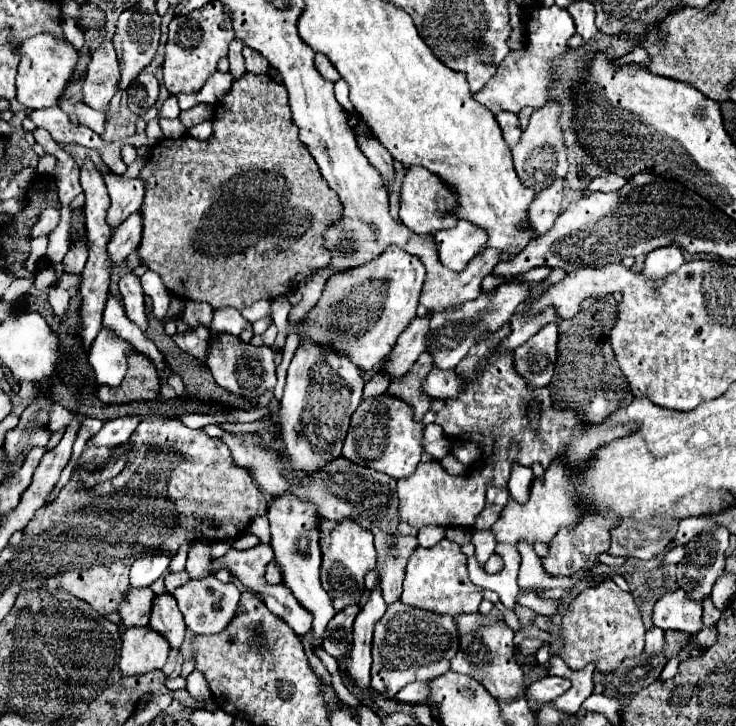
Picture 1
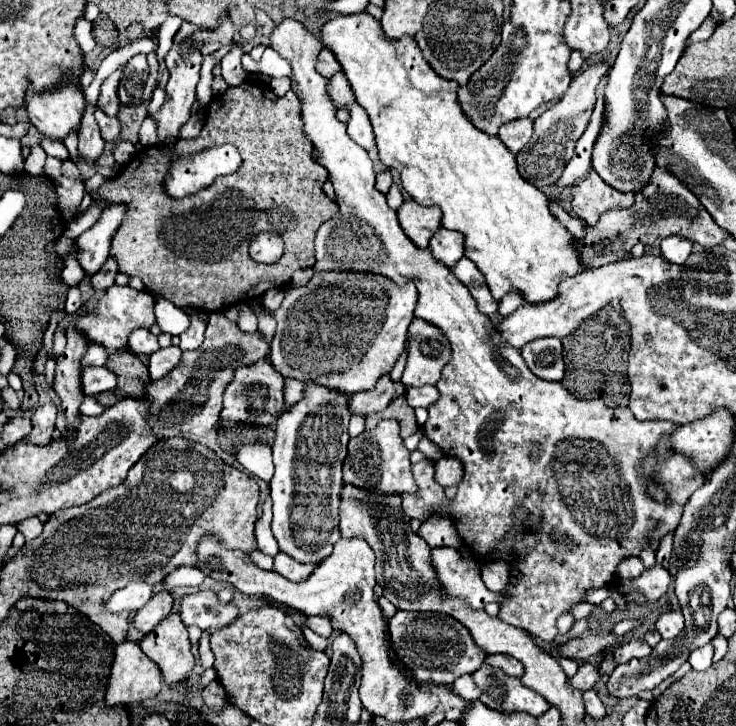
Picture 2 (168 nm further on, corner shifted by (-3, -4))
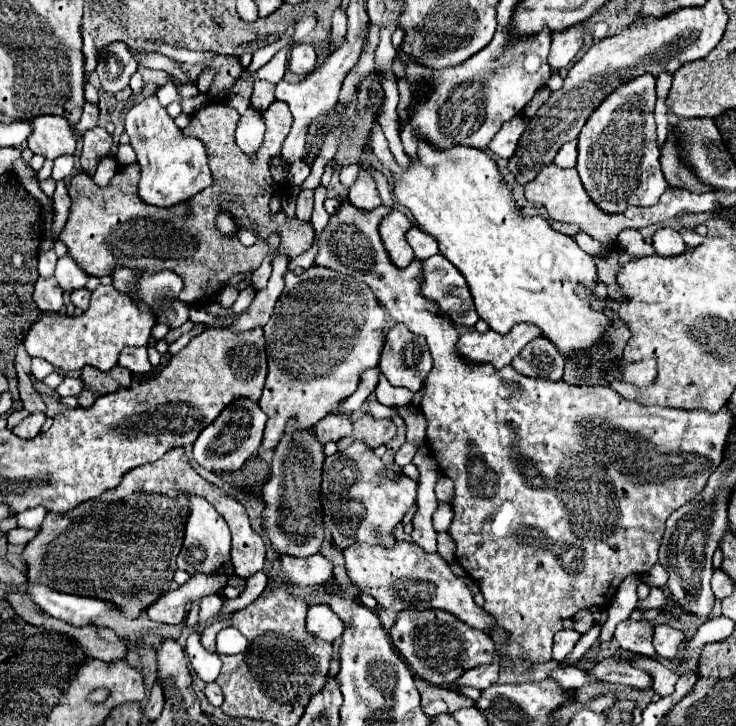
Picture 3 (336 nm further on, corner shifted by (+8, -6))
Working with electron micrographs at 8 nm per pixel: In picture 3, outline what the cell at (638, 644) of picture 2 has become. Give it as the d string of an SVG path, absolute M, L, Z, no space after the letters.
M636 654L632 658L632 664L636 664L638 668L644 668L646 672L652 672L652 678L654 678L654 692L660 694L660 696L670 696L674 692L674 686L680 678L680 674L676 672L670 672L668 668L664 668L660 662L652 660L652 658L646 658L646 656L640 656Z

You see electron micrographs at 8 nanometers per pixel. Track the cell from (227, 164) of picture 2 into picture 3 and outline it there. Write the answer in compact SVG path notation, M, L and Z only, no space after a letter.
M150 96L128 110L126 134L130 136L130 146L134 148L140 164L142 178L138 186L138 196L142 202L170 208L178 202L190 200L192 196L214 184L204 144L200 144L200 140L196 138L186 138L182 130L174 124L174 120L168 116L166 108L160 106L156 96Z

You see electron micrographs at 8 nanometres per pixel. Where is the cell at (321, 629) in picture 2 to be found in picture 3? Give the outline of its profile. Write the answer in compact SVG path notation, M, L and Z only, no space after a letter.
M326 604L310 606L308 618L306 618L306 628L308 628L308 632L312 632L312 636L328 640L328 642L332 642L344 634L344 622L340 622L340 618Z

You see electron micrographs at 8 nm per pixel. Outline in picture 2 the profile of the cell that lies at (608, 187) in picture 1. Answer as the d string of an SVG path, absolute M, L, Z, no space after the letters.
M595 170L585 180L573 186L573 212L587 224L595 224L603 210L611 206L631 206L633 192L619 192L605 184Z

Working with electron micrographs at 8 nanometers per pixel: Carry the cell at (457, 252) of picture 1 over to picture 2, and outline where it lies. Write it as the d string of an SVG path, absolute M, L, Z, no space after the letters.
M441 228L429 242L429 248L437 254L437 258L447 264L449 268L455 266L463 258L463 246L465 246L465 236L455 230L445 230Z

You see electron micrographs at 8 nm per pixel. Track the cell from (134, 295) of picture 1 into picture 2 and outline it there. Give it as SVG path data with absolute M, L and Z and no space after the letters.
M137 328L129 334L129 346L135 354L153 354L159 348L159 342L147 328Z

